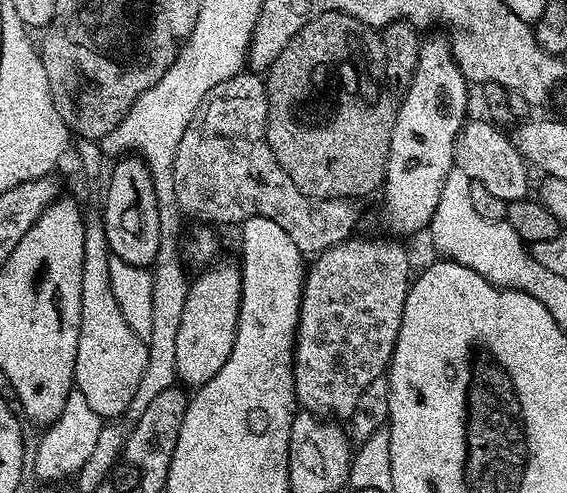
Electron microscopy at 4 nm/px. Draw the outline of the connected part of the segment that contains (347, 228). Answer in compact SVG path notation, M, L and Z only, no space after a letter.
M239 73L234 75L228 81L220 81L220 85L216 85L216 89L212 89L204 97L204 101L200 105L200 109L192 117L192 121L188 125L188 129L184 129L184 137L180 137L180 149L176 149L176 161L174 162L174 184L176 185L176 201L178 202L178 210L183 216L198 219L194 221L201 221L206 225L219 225L218 223L234 223L234 225L240 225L248 217L268 217L268 221L276 221L276 225L280 225L280 229L284 229L284 233L288 233L288 237L292 240L298 248L301 249L307 256L314 257L319 253L327 251L330 247L335 247L340 245L345 239L351 238L355 234L354 226L358 223L358 206L359 204L353 199L314 199L311 195L305 195L300 189L296 189L296 185L289 179L284 173L282 166L276 161L276 157L272 153L272 149L268 145L266 140L266 114L268 113L268 97L266 96L266 84L264 82L263 76L258 73Z

